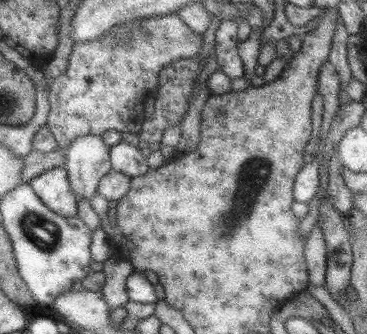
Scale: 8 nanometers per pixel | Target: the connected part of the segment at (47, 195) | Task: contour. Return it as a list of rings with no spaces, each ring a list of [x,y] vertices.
[[[64,167],[52,168],[28,181],[40,201],[62,217],[76,217],[76,196],[70,189]]]

